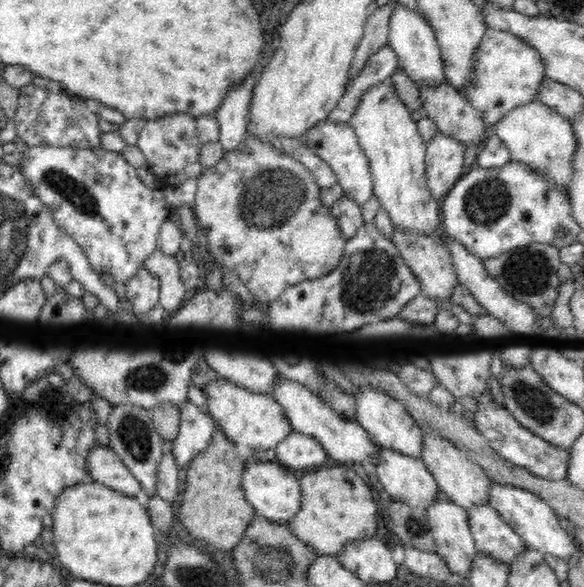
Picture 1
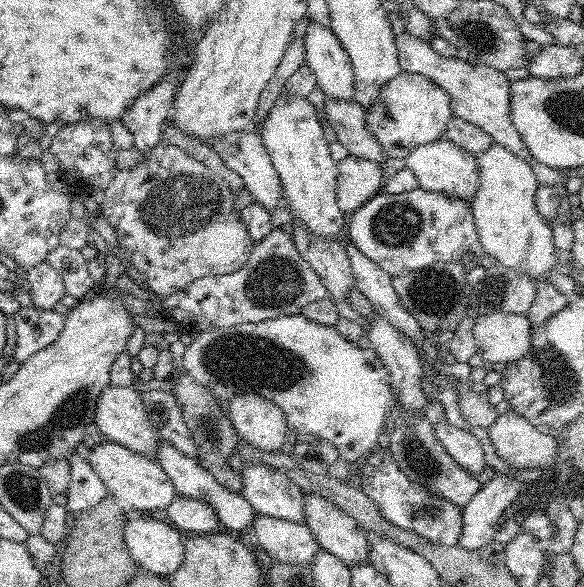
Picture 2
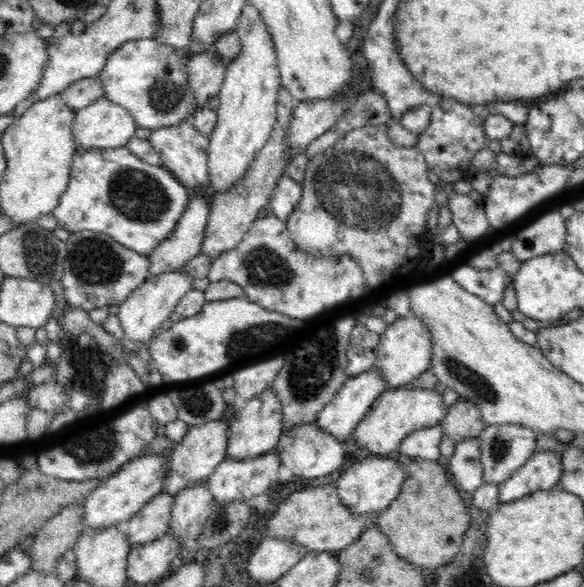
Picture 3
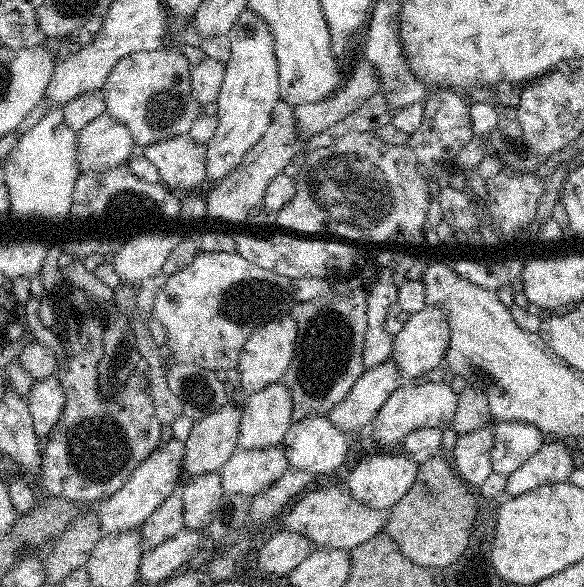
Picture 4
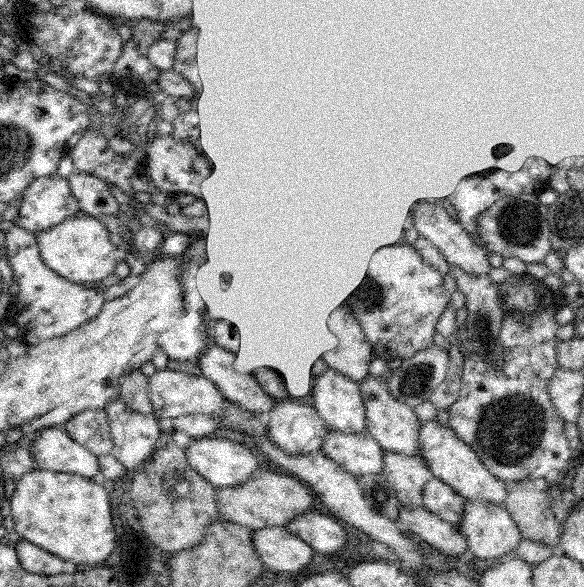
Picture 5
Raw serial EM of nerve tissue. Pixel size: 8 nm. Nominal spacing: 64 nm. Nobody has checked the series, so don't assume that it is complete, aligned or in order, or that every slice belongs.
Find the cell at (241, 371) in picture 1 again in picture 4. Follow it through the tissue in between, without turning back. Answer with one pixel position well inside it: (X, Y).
(424, 343)

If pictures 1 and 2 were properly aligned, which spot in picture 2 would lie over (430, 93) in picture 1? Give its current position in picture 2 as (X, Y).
(345, 120)

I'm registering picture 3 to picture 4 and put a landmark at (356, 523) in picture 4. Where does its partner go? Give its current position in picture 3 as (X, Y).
(350, 523)

